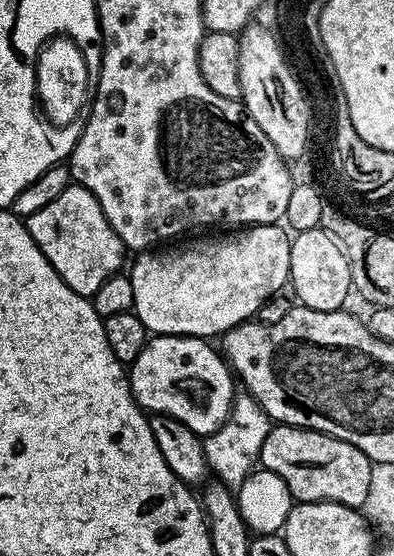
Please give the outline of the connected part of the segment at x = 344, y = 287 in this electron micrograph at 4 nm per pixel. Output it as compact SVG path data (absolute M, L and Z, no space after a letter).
M320 226L297 233L290 242L289 287L298 295L297 303L304 308L337 312L344 298L352 293L350 263L344 258L344 250Z

